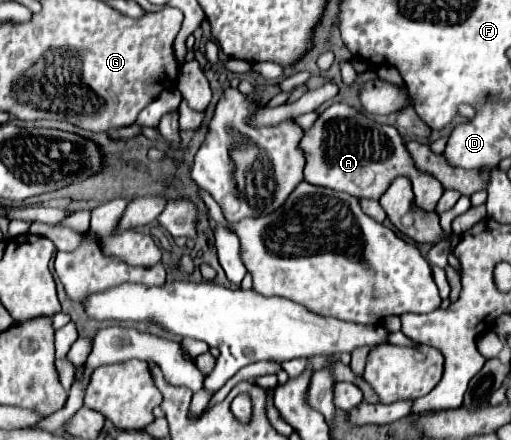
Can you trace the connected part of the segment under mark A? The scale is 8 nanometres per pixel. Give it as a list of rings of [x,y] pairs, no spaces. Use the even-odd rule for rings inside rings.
[[[334,103],[324,109],[318,115],[316,123],[308,131],[304,131],[304,137],[298,147],[306,157],[304,181],[312,185],[346,191],[358,199],[380,199],[392,179],[406,175],[412,181],[416,205],[424,211],[434,211],[438,199],[444,193],[442,185],[434,177],[414,167],[400,133],[392,125],[368,119],[364,113],[344,103]]]

